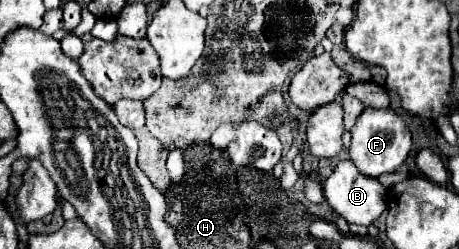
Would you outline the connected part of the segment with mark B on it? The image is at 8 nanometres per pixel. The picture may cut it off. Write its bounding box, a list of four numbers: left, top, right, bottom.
[324,160,386,226]

